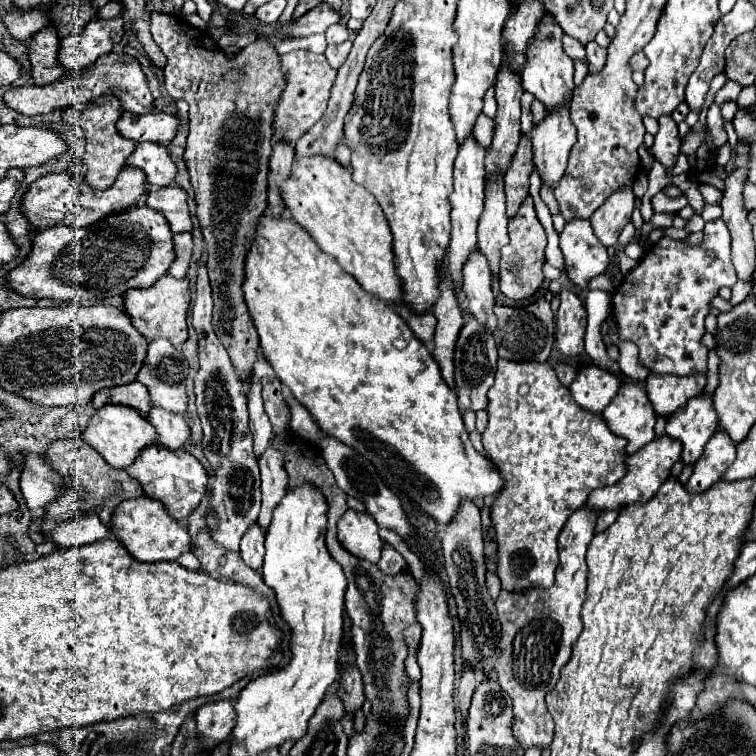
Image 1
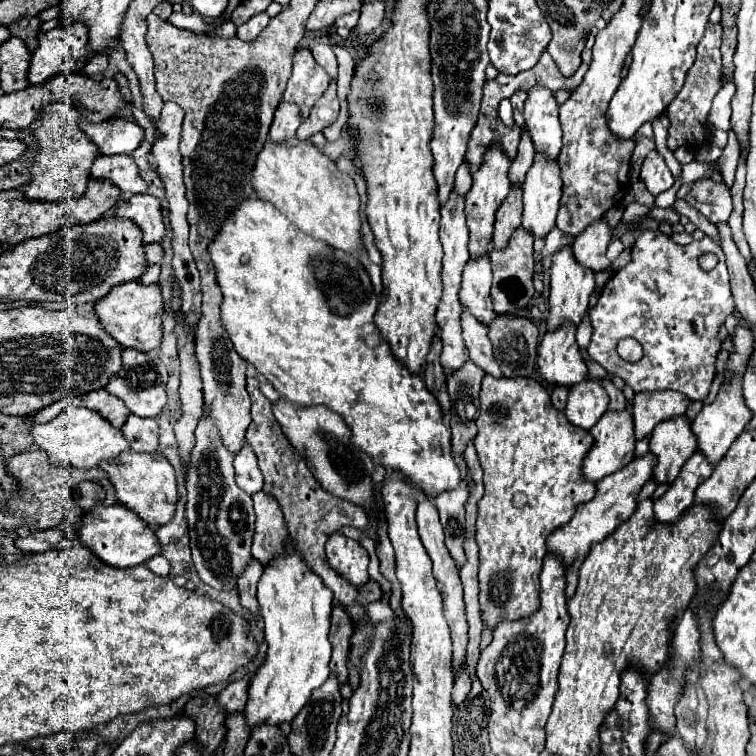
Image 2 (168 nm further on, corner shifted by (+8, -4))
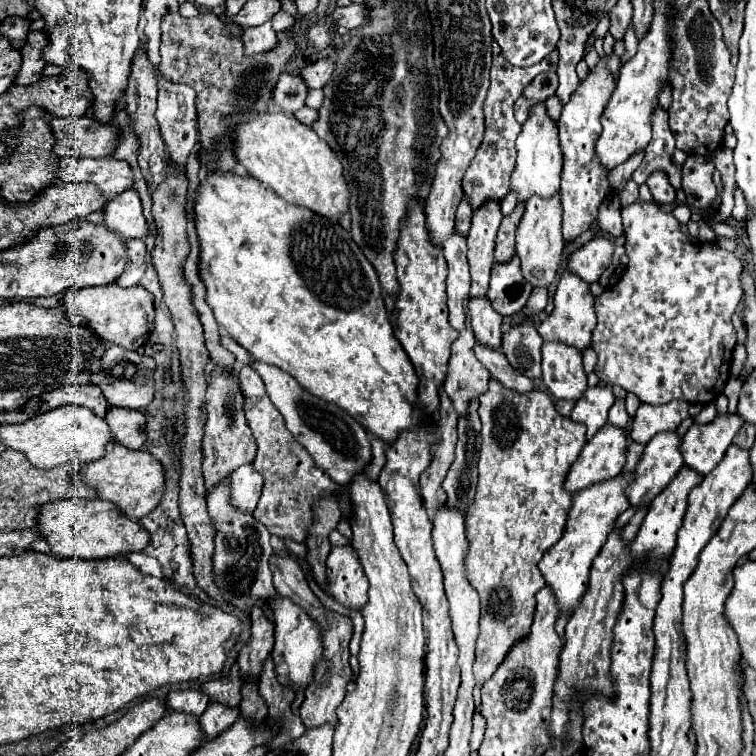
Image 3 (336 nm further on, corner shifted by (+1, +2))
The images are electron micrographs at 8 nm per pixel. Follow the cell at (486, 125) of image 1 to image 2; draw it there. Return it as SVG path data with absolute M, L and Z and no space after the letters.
M465 159L455 175L455 191L465 195L469 189L471 189L471 163L467 163Z

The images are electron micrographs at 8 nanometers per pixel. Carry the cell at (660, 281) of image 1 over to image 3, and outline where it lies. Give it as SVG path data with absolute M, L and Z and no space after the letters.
M638 201L622 207L622 223L630 263L620 281L610 285L608 291L604 289L594 303L598 317L592 337L592 349L598 355L594 373L600 381L620 385L624 391L634 393L640 403L648 405L662 405L676 399L688 403L714 401L728 381L732 349L736 345L736 331L730 317L744 295L740 283L742 261L716 243L692 243L676 217L662 211L656 203Z

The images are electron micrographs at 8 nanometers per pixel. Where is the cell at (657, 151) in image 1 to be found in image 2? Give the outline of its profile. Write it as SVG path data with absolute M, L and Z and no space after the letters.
M653 149L641 167L641 179L647 185L647 189L653 195L659 195L661 191L667 191L673 185L673 175L665 165L665 159Z

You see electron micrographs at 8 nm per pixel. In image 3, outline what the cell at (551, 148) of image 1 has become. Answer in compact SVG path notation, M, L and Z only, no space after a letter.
M558 193L550 199L530 199L526 203L526 211L524 217L516 229L516 255L522 263L522 275L524 279L532 285L532 287L550 287L556 281L556 273L560 269L562 263L562 251L564 251L564 239L562 239L562 229L560 229L560 221L562 221L562 205L558 203Z

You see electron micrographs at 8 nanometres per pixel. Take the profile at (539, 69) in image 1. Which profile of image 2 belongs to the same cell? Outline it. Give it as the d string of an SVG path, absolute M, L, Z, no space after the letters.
M539 85L533 87L525 101L523 115L535 151L543 151L549 157L557 157L561 149L561 125L559 125L559 103L555 101L555 93Z

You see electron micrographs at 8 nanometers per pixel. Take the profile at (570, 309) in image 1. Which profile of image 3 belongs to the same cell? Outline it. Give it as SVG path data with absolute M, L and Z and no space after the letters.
M546 341L542 345L544 385L556 399L580 399L586 391L582 353L564 343Z

